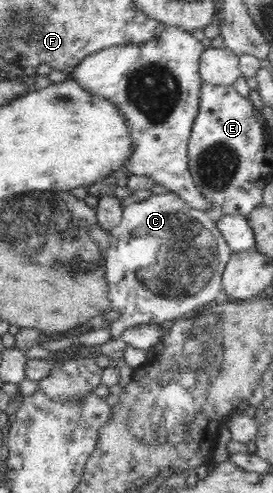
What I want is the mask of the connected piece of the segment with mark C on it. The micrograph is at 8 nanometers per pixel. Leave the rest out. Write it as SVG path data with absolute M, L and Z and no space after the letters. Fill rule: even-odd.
M173 192L145 194L124 207L121 222L110 231L113 240L107 254L106 277L110 284L111 308L119 312L119 317L111 323L113 341L121 339L123 332L135 325L159 324L167 327L176 319L196 315L214 304L222 289L223 271L233 252L209 213L190 209Z

